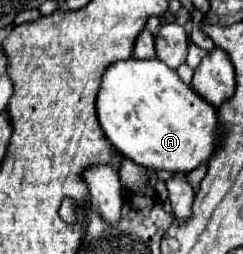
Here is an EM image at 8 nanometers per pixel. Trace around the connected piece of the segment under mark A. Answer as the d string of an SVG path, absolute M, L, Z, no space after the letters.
M157 58L151 60L123 60L111 64L105 70L99 92L97 92L97 116L103 128L103 134L111 144L135 164L147 170L167 170L167 172L191 172L199 164L205 164L217 148L217 110L207 104L201 96L197 96L191 86L183 84L181 78L173 68L159 62Z

